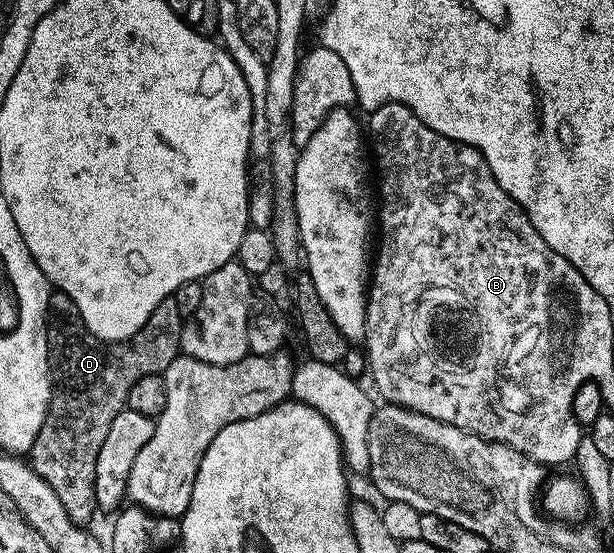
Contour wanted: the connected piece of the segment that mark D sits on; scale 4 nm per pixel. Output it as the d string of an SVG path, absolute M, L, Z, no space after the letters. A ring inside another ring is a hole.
M52 290L47 302L47 358L51 361L51 403L47 406L47 416L31 446L29 462L32 469L50 485L53 493L61 497L61 505L65 505L65 513L69 513L74 523L90 524L90 519L97 515L97 453L101 453L101 445L109 433L113 417L117 417L117 413L126 408L129 389L133 389L133 385L137 385L141 377L162 375L181 354L179 341L184 322L185 317L181 309L177 309L177 301L172 297L161 301L161 305L153 309L149 321L145 321L145 325L141 325L141 329L137 329L133 337L122 339L119 343L107 343L83 324L77 305L64 291ZM51 439L63 439L63 447L51 447Z

